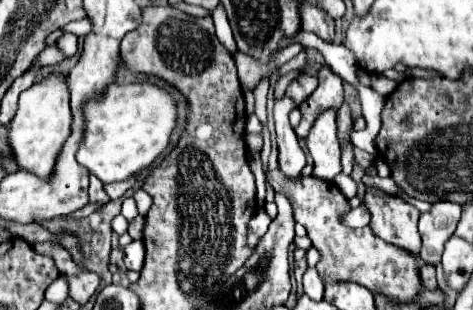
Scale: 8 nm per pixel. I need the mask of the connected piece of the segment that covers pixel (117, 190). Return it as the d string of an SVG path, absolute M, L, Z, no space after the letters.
M134 177L126 179L126 181L120 181L120 183L112 183L112 185L106 185L106 193L110 199L120 199L128 189L134 187Z

